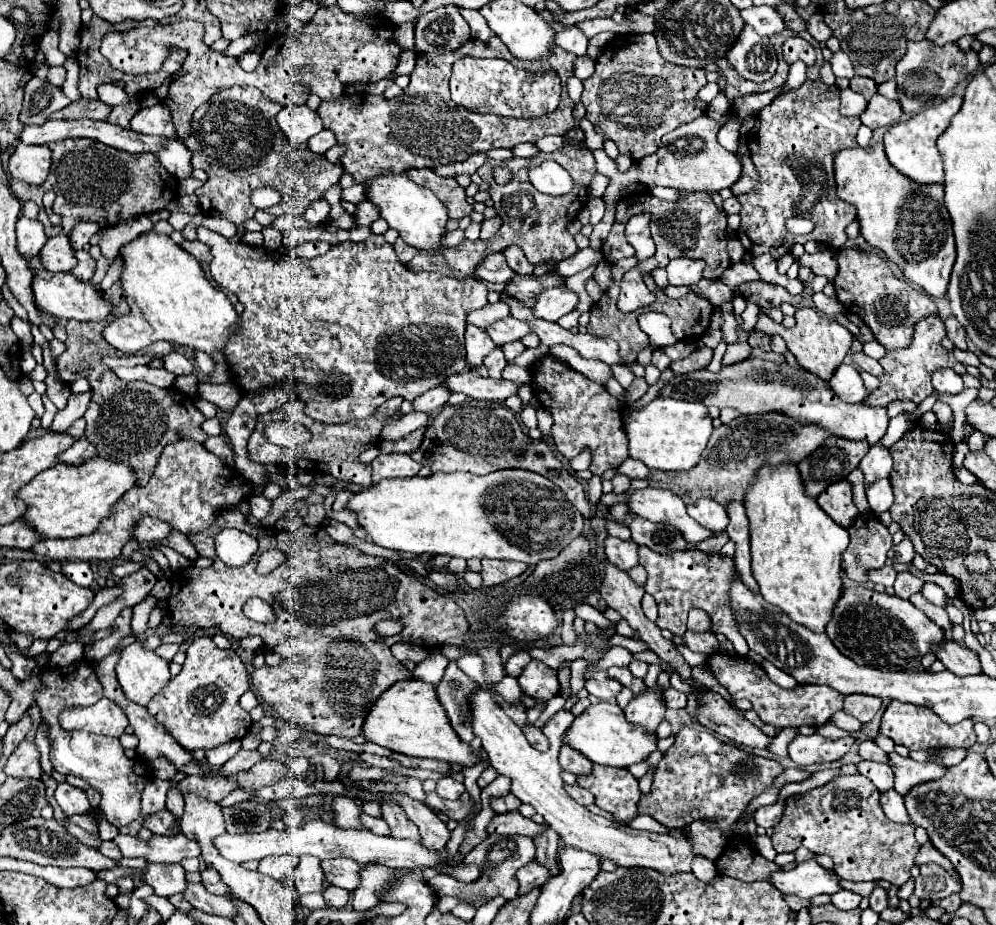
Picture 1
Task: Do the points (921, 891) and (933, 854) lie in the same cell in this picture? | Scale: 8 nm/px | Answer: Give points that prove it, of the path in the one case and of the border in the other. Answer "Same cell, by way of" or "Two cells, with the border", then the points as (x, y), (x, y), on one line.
Two cells, with the border (921, 866), (923, 866), (925, 863), (930, 862), (938, 863), (939, 865), (941, 865), (941, 867), (944, 867), (955, 879), (960, 880)

